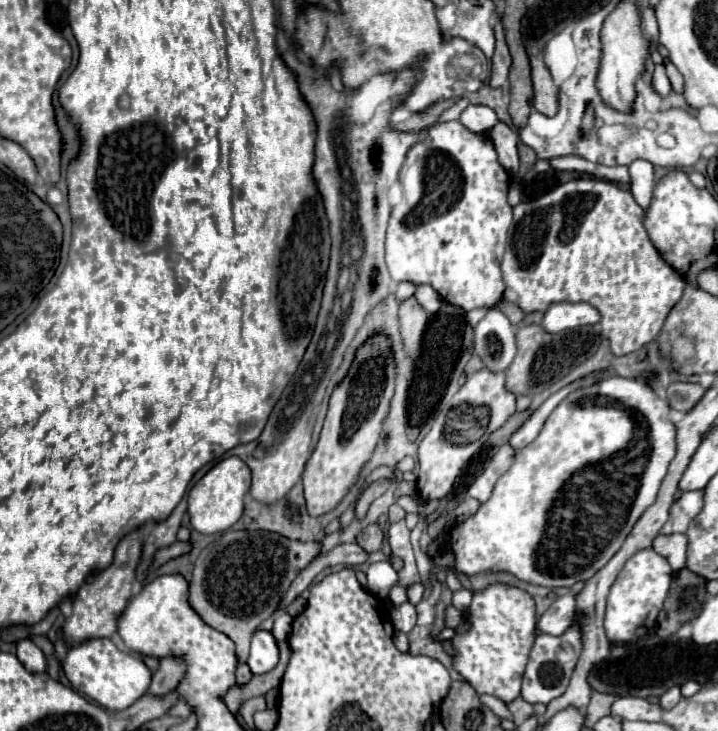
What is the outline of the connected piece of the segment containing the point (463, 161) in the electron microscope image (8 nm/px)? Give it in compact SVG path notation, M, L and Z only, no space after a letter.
M447 121L447 123L437 123L431 129L427 129L419 141L409 147L403 167L399 171L399 185L403 189L403 199L399 205L395 205L391 209L391 219L389 219L389 229L387 229L387 241L385 241L385 263L389 269L389 275L393 281L401 283L401 281L409 281L413 285L431 285L443 301L461 307L463 311L471 311L477 307L495 307L505 291L503 285L503 277L501 277L501 259L505 253L505 237L507 237L507 229L511 225L511 205L507 203L507 191L511 185L511 175L507 173L507 169L497 161L497 151L493 147L491 135L487 131L483 133L473 133L469 131L465 125L461 125L459 121Z

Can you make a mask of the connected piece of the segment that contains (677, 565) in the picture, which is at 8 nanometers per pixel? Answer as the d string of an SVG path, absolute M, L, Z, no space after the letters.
M673 533L673 535L657 535L653 541L653 549L667 557L669 565L679 571L685 567L685 549L687 549L687 537Z

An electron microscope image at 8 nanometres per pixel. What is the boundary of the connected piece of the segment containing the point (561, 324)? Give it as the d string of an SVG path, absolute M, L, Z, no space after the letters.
M555 303L551 305L541 321L541 327L549 333L575 329L583 325L595 325L599 311L587 303Z

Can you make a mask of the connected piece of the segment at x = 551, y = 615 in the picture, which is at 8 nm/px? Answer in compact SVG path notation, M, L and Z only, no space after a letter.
M583 583L575 585L563 597L557 597L555 603L541 615L541 619L537 623L537 627L539 627L541 633L563 635L573 625L573 617L575 617L575 595L579 593L581 587L583 587Z

